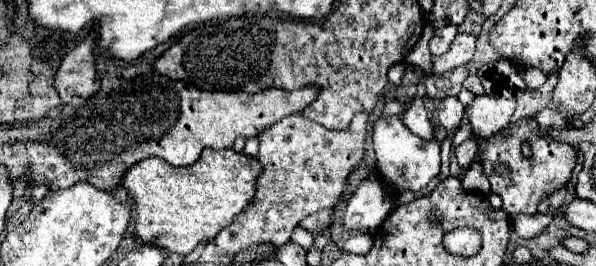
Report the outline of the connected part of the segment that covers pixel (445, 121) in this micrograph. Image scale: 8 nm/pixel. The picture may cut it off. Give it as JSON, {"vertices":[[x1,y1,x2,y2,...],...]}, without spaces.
{"vertices":[[449,96,441,102,441,108,439,108,439,122,441,126,449,132,449,134,455,134,459,130,459,124,461,124,461,116,463,116,463,104,455,98,455,96]]}

